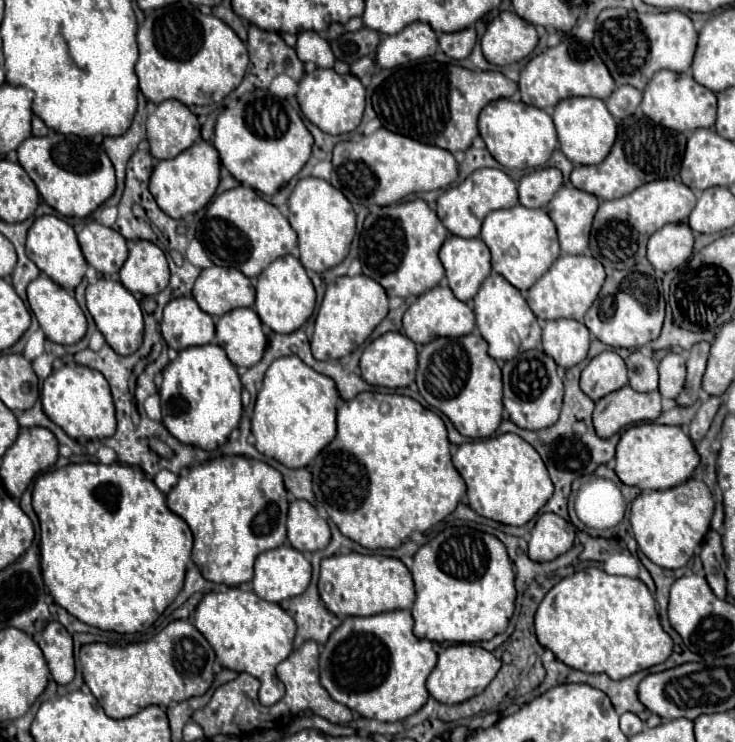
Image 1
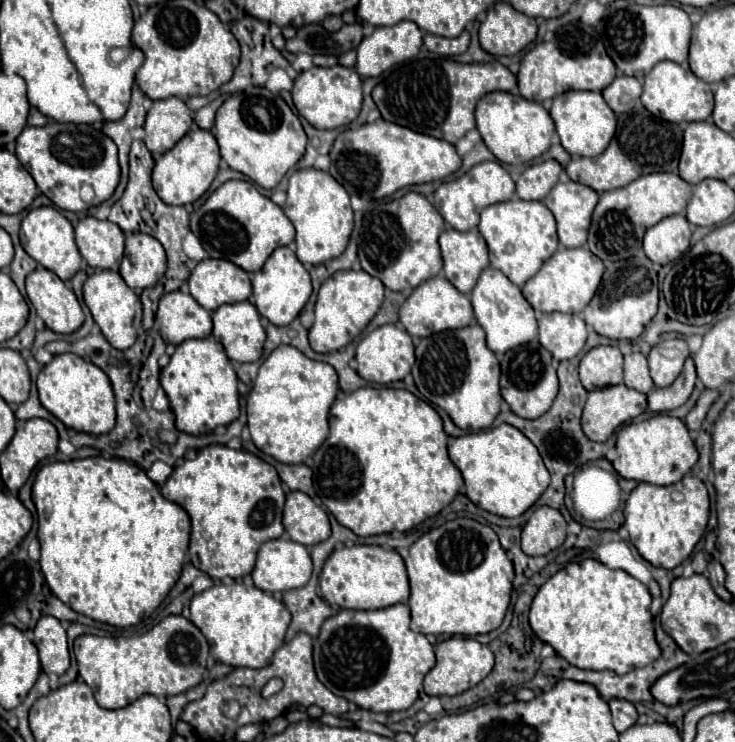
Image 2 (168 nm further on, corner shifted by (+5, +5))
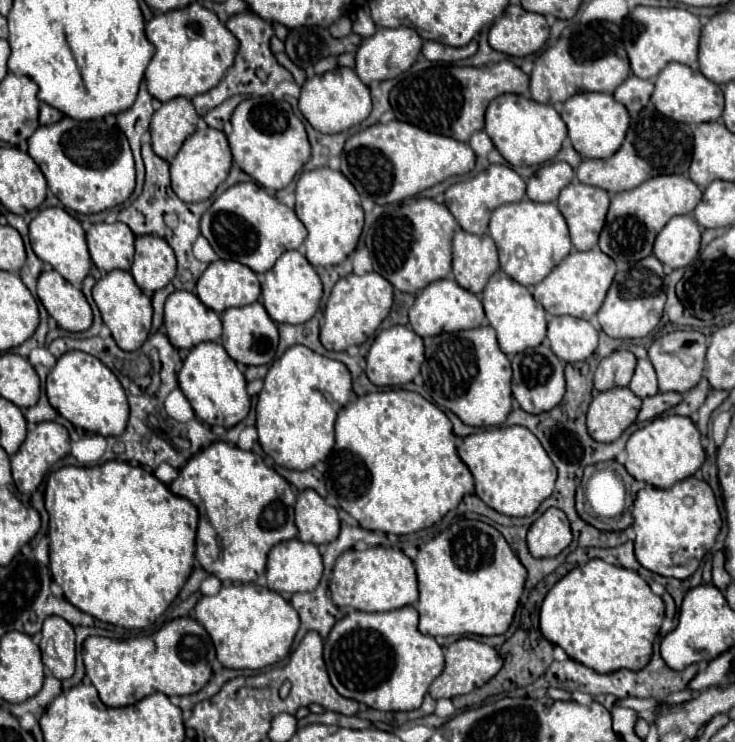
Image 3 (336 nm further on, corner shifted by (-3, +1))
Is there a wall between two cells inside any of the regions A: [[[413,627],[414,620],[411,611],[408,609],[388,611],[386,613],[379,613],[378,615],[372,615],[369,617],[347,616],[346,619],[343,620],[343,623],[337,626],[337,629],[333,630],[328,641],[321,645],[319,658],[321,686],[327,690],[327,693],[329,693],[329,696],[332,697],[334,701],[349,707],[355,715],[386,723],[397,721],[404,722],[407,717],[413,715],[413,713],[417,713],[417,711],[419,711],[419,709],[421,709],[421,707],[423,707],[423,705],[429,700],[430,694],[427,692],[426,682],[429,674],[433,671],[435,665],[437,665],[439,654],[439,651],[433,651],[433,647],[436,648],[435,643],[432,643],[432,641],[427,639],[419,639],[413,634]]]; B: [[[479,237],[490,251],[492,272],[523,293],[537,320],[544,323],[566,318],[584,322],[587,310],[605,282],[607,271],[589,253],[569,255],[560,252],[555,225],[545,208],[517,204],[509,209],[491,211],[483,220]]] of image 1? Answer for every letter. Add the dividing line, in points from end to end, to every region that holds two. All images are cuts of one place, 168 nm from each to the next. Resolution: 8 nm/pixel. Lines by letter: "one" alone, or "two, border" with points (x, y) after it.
A: one
B: two, border (561, 253), (546, 271), (523, 293)

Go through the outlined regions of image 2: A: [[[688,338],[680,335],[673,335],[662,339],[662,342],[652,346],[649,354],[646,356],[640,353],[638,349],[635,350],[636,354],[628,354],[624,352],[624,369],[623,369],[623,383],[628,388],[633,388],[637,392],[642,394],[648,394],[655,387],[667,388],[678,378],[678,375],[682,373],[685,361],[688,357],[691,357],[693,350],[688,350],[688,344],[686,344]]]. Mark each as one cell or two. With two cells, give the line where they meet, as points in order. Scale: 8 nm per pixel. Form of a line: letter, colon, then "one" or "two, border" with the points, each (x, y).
A: two, border (647, 356), (648, 370), (654, 387)

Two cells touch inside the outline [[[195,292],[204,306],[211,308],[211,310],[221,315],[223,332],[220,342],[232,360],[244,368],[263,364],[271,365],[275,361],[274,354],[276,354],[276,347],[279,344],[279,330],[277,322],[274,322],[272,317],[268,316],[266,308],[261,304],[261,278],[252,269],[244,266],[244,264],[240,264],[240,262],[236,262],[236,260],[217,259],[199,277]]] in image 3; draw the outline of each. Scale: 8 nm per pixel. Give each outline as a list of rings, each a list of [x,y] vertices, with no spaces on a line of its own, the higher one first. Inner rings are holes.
[[[217,259],[199,277],[195,292],[204,306],[221,314],[227,308],[259,302],[261,278],[236,260]]]
[[[260,300],[246,306],[227,308],[220,315],[223,324],[220,342],[232,360],[244,368],[263,364],[271,365],[275,361],[274,354],[279,344],[279,330],[277,322],[268,316]]]

